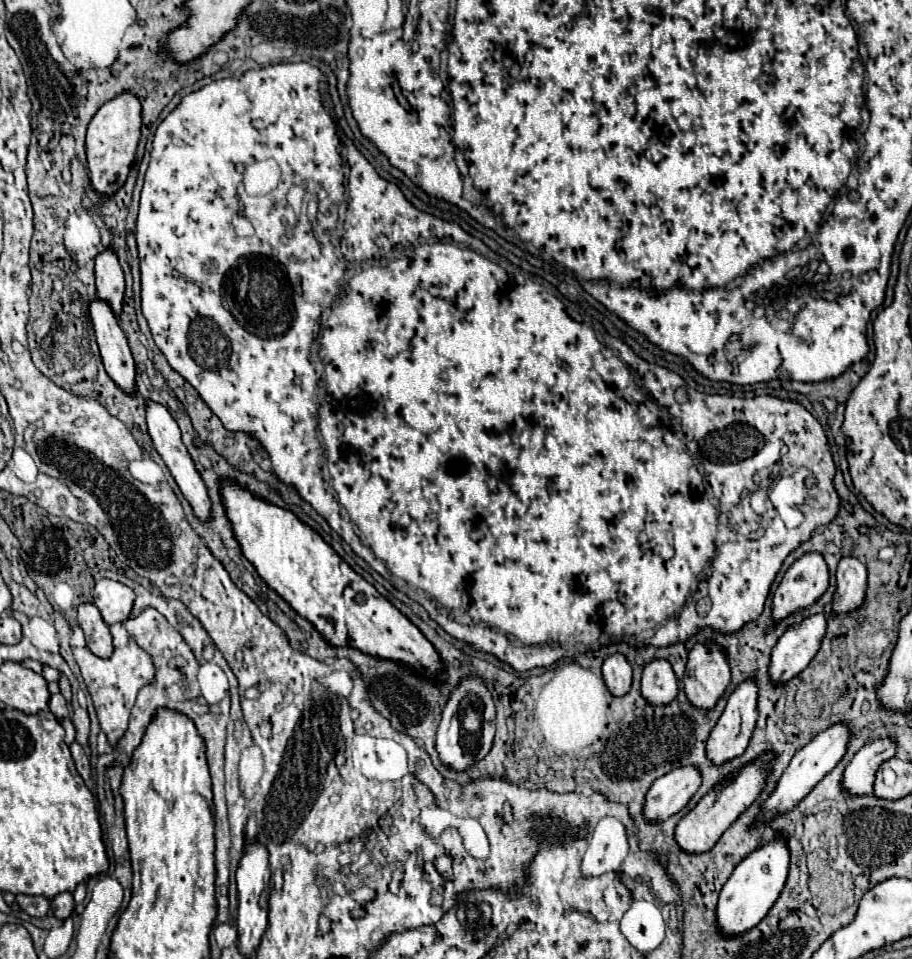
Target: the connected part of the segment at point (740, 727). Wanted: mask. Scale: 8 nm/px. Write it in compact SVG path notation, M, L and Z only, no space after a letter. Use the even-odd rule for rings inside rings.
M749 678L741 684L737 684L737 688L727 698L727 706L725 706L721 718L717 720L717 724L709 736L709 742L707 742L709 760L715 764L723 764L723 762L743 754L749 740L751 740L755 722L757 722L757 680Z

